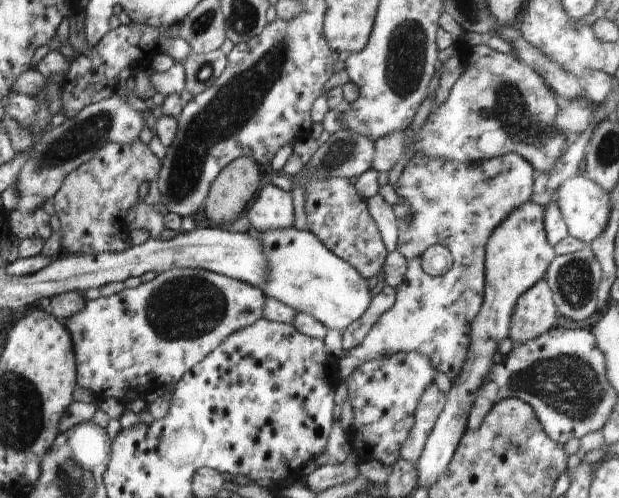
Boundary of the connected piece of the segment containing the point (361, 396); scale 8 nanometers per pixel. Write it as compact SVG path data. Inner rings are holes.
M399 352L361 364L346 379L348 399L352 404L354 423L349 431L349 443L356 451L359 462L376 460L392 467L399 457L400 448L413 426L414 412L427 386L435 380L431 360L419 352Z

